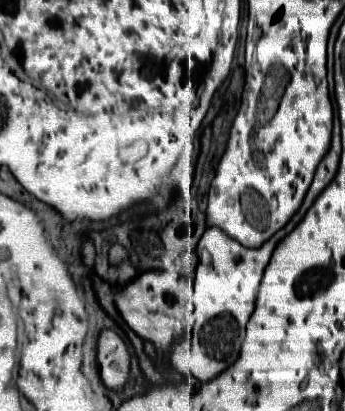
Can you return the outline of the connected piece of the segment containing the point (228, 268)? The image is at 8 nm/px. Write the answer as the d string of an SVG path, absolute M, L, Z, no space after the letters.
M287 224L261 248L245 248L243 244L229 240L229 236L225 236L225 232L221 232L219 228L205 230L197 246L199 264L195 274L195 294L193 294L195 324L187 334L177 338L173 344L169 352L169 362L173 368L181 370L181 364L185 360L187 372L193 374L197 380L207 382L211 380L211 376L217 376L229 364L233 364L233 360L237 360L245 324L253 312L255 292L261 282L263 270L271 258L273 248L289 230L293 228Z

